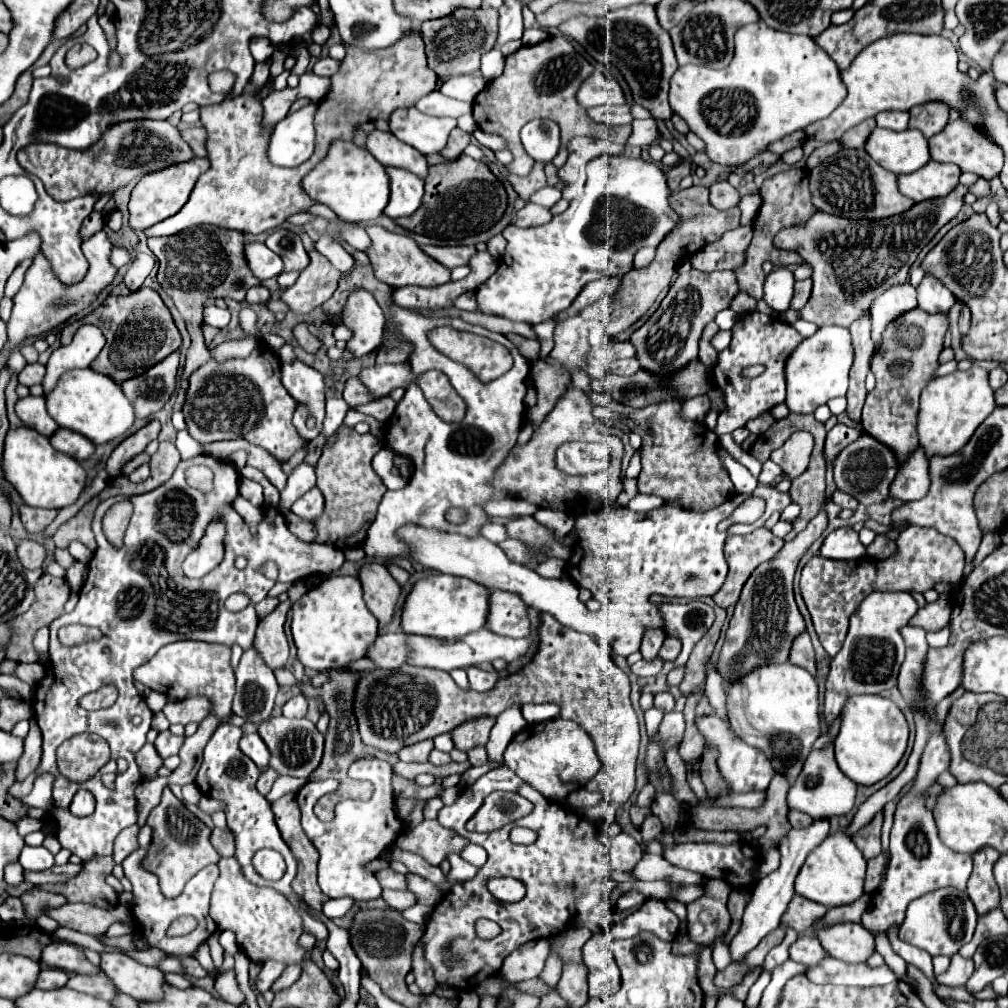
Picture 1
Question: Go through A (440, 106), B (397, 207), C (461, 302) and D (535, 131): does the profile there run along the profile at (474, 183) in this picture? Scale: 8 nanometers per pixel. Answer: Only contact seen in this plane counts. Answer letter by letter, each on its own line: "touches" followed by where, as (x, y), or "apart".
A: apart
B: touches (419, 206)
C: apart
D: apart

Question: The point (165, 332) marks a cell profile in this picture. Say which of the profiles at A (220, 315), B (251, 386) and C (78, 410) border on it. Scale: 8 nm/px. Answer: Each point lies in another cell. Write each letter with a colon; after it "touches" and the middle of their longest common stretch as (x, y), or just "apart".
A: apart
B: apart
C: touches (104, 374)

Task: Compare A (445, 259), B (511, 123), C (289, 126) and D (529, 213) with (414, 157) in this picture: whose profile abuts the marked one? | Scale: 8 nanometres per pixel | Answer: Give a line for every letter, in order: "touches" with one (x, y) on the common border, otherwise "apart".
A: apart
B: apart
C: apart
D: apart

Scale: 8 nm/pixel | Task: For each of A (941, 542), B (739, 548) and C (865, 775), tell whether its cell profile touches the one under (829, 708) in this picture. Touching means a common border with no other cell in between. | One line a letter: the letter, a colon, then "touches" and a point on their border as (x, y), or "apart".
A: touches (858, 607)
B: apart
C: touches (858, 694)

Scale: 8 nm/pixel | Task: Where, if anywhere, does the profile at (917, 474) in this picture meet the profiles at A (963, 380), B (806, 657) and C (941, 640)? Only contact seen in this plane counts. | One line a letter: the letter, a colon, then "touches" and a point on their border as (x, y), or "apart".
A: touches (924, 452)
B: apart
C: apart

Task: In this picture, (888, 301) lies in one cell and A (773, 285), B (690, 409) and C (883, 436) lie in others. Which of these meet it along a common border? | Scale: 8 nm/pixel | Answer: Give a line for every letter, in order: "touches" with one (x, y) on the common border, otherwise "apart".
A: apart
B: apart
C: touches (893, 321)

